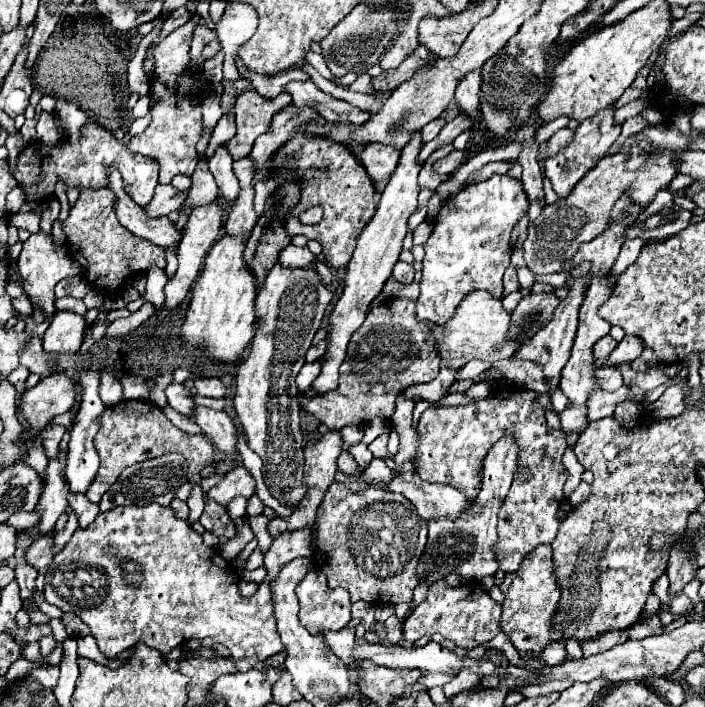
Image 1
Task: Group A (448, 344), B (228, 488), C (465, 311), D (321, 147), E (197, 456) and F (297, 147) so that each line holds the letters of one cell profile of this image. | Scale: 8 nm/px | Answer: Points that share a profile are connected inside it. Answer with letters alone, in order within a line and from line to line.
A C
B
D F
E

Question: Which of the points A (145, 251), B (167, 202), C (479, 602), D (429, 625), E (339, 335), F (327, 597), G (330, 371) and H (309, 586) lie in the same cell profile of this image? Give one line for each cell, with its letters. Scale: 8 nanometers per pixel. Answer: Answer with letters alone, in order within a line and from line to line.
A
B
C D
E G
F H

